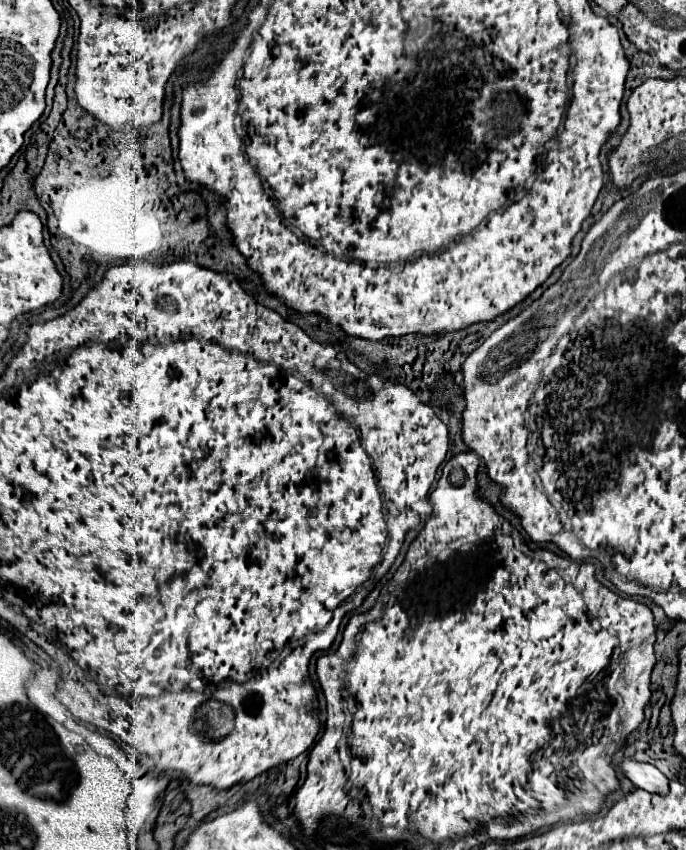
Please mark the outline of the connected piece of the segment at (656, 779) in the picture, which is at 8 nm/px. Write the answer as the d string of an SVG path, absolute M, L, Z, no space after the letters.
M624 760L620 764L620 770L642 790L646 792L656 792L666 796L670 792L668 788L668 778L652 764L636 762L636 760Z

